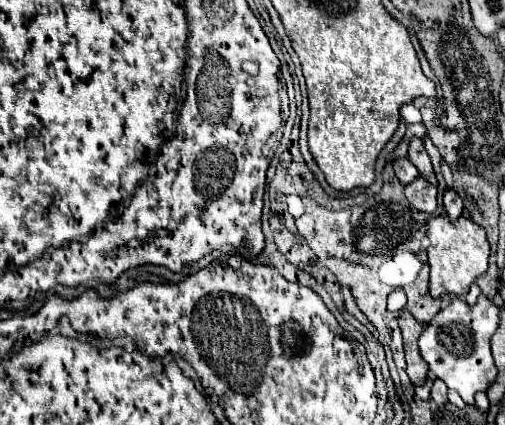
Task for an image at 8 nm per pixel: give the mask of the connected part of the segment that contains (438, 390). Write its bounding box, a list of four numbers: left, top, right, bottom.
[431,379,447,407]

